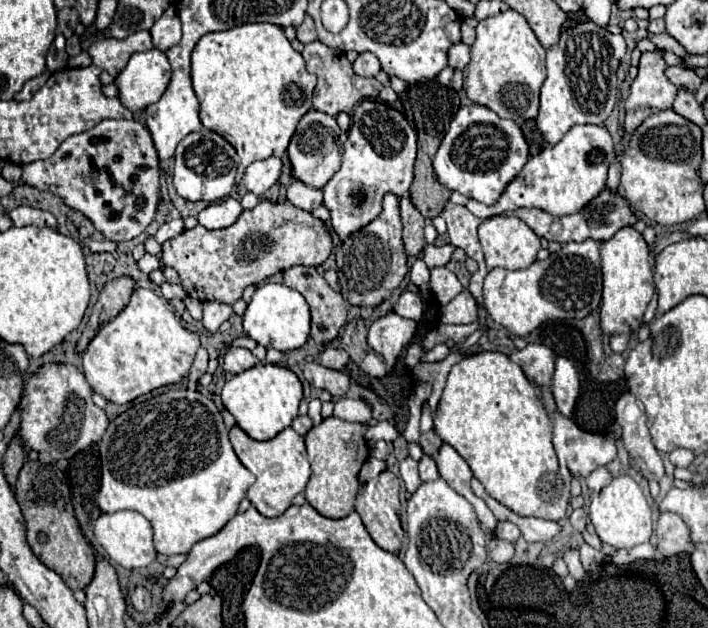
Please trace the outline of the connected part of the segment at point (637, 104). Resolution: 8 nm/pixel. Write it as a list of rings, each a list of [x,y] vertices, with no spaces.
[[[655,48],[653,52],[643,52],[639,62],[639,74],[631,84],[631,92],[625,100],[625,122],[623,140],[627,142],[635,128],[653,112],[669,110],[677,96],[677,88],[667,80],[667,64],[663,60],[665,50]]]

